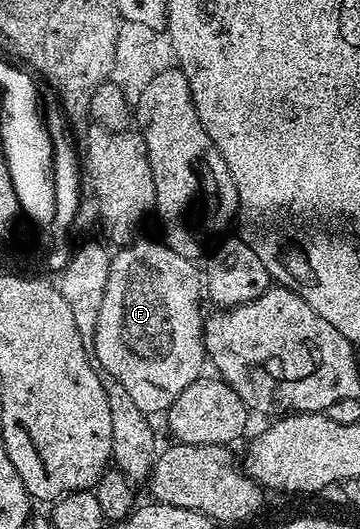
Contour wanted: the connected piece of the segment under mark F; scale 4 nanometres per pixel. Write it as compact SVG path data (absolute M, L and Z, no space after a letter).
M133 240L128 245L121 245L112 254L110 280L106 280L102 312L98 312L94 358L99 369L110 372L110 376L126 388L126 393L134 399L134 404L138 404L140 411L149 416L155 416L159 410L160 413L166 412L176 397L190 388L190 384L201 378L206 370L205 315L200 314L202 278L197 267L196 270L192 267L192 260L187 254L174 252L163 241Z

